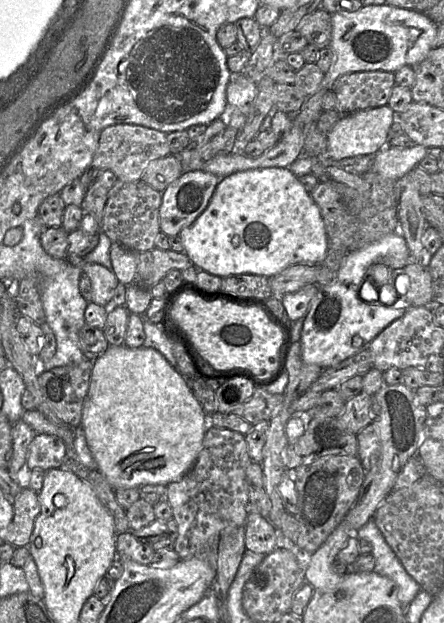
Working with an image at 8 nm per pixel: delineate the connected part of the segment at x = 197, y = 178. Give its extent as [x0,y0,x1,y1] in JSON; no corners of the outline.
[159,170,219,235]

